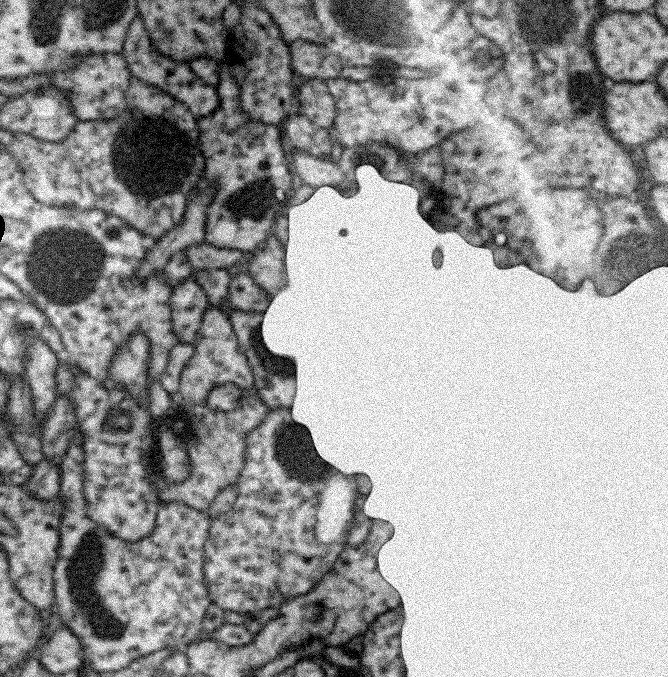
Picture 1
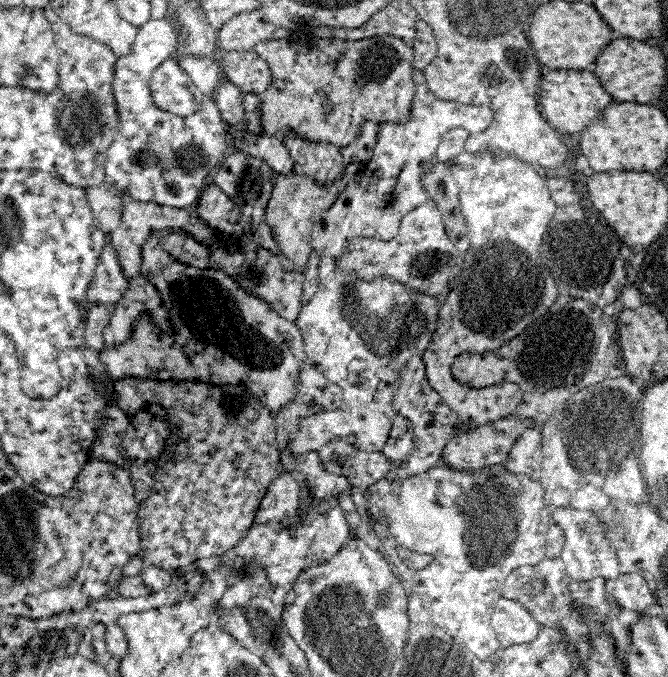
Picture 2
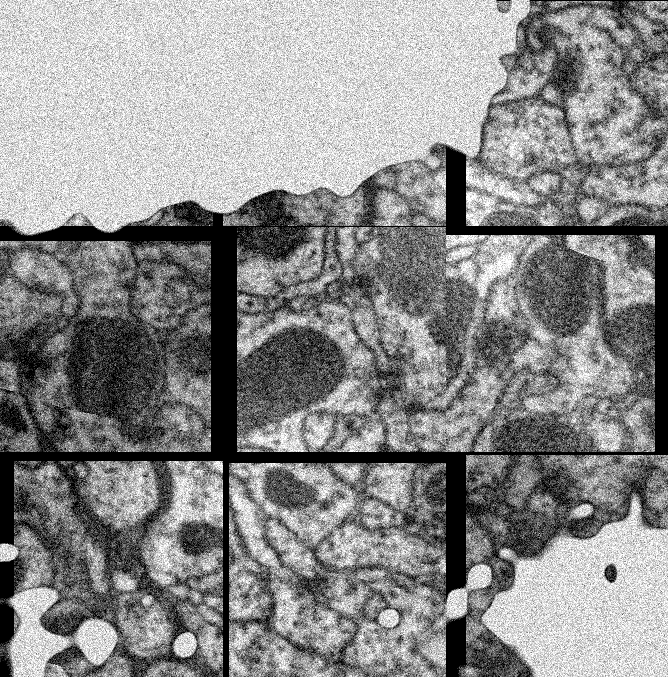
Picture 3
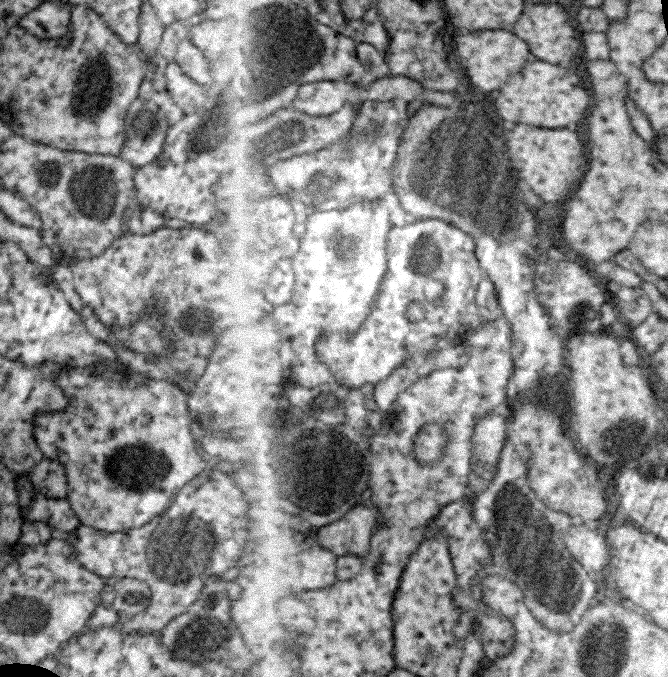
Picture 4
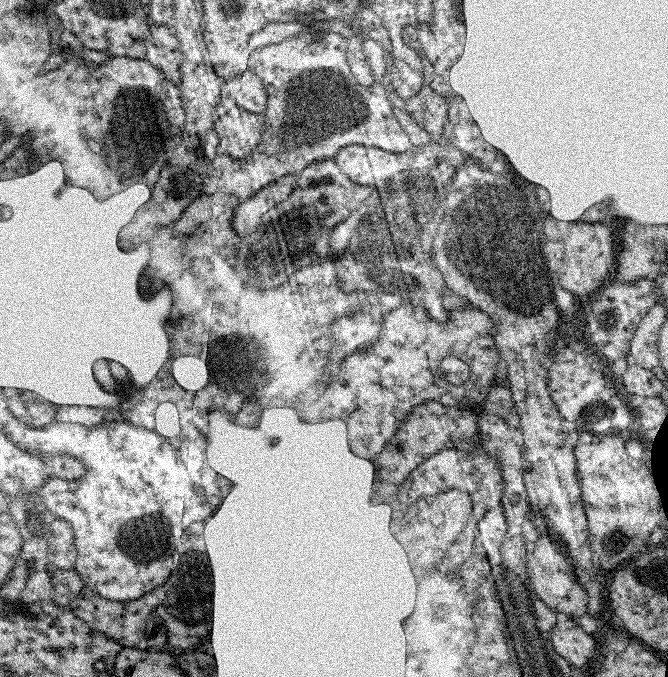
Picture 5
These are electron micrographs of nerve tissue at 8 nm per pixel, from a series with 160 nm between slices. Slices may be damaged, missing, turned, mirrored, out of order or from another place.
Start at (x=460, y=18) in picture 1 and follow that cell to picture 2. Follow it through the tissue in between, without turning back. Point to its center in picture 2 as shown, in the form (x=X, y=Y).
(x=399, y=18)

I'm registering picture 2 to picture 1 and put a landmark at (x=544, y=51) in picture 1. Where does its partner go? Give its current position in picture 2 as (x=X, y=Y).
(x=490, y=32)

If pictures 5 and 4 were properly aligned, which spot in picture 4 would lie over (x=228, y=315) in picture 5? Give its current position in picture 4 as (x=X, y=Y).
(x=179, y=279)

